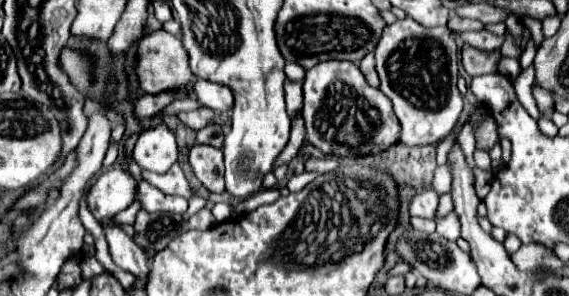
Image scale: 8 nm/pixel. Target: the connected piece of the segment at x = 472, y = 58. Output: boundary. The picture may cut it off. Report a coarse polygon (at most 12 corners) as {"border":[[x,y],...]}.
{"border":[[462,46],[462,66],[470,76],[498,72],[500,48],[488,52]]}

